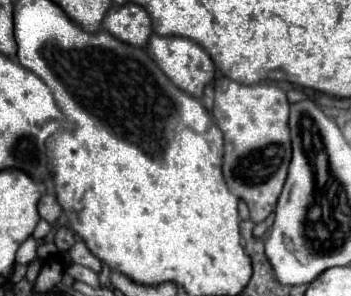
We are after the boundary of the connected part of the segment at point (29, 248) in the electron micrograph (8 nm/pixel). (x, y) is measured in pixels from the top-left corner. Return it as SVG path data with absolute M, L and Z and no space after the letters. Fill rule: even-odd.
M34 237L26 239L26 243L22 243L22 247L18 249L18 255L16 255L16 263L30 263L32 259L36 259L36 239Z

